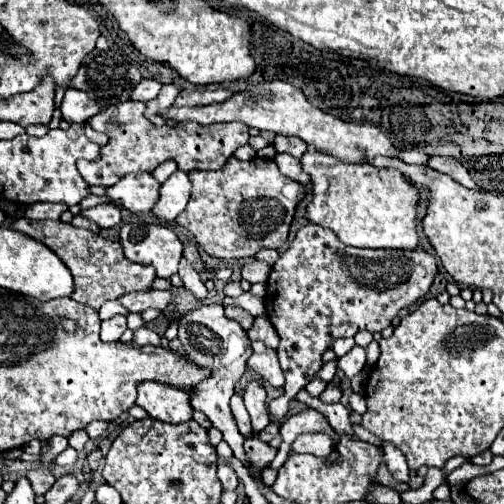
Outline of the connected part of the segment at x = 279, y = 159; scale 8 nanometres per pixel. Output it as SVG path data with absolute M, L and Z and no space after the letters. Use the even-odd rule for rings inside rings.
M277 154L275 156L275 162L277 162L277 166L279 166L279 170L283 174L287 174L289 178L301 182L303 186L307 186L311 182L311 176L307 172L303 172L299 158L293 158L291 154Z

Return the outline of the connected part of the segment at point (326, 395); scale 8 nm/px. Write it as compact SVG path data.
M329 382L329 386L325 388L325 392L323 392L319 398L321 398L325 404L333 404L333 402L339 402L339 400L341 400L341 396L343 396L341 388L339 388L337 384Z

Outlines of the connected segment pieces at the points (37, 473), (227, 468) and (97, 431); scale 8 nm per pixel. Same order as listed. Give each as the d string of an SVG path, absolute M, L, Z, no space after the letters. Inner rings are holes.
M45 466L35 468L35 470L29 470L29 472L27 472L27 480L31 482L35 496L43 496L43 494L53 486L53 482L55 482L53 474L51 474Z
M221 460L221 462L219 462L217 476L219 476L221 484L223 484L223 490L235 490L235 488L237 488L237 484L239 484L239 478L237 478L237 474L235 474L233 466L231 466L229 462L225 462L225 460Z
M93 421L85 427L85 430L91 439L96 439L104 435L109 426L109 422Z

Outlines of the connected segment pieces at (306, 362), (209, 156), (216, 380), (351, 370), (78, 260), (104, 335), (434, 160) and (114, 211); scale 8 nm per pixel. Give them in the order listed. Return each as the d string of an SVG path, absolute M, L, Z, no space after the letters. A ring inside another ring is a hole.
M317 224L303 226L297 232L291 246L279 256L267 280L267 296L265 296L267 316L281 338L277 352L287 380L284 394L269 404L270 415L279 422L284 421L289 411L289 401L317 376L317 372L323 366L321 356L333 344L333 340L355 336L359 330L369 332L385 330L391 324L391 320L399 314L399 310L409 308L425 298L435 280L435 274L437 274L437 260L421 248L409 252L351 248L323 226Z
M123 102L101 110L97 116L89 118L87 124L105 132L111 140L101 148L99 162L79 162L79 172L91 186L113 186L119 178L131 172L153 172L159 164L175 160L181 170L221 170L225 162L235 154L235 150L249 140L249 128L241 122L209 124L201 126L195 122L179 122L175 126L155 126L143 116L143 102Z
M203 304L197 310L187 312L185 316L181 316L179 326L181 326L179 328L179 340L183 344L183 350L185 350L187 358L191 358L191 362L199 362L199 366L209 366L209 370L215 370L215 374L207 382L203 382L203 390L199 390L199 394L191 396L191 406L195 410L201 410L213 422L213 426L217 430L221 430L223 440L231 446L235 458L241 460L241 464L249 470L249 474L255 480L263 482L261 480L261 470L255 468L245 456L245 450L243 450L245 438L237 430L235 418L229 410L229 401L234 395L235 382L243 376L245 364L251 356L251 340L249 340L247 332L239 326L239 322L225 318L221 304L209 304L209 306Z
M353 346L343 358L339 358L339 370L345 372L345 376L353 378L357 372L363 370L365 366L365 360L367 360L367 354L365 354L365 348L361 346Z
M29 218L13 220L11 228L19 230L23 234L35 236L39 242L49 246L73 274L75 290L73 290L71 298L75 302L91 306L93 310L99 310L103 306L103 302L117 300L123 294L147 292L147 290L151 290L153 280L157 278L153 266L135 264L135 262L127 260L119 242L107 240L101 234L93 234L91 230L75 228L61 220L29 220Z
M113 316L109 320L103 320L101 322L101 340L103 342L117 342L125 330L127 330L125 316Z
M429 156L427 166L429 166L429 168L433 168L433 170L443 172L443 174L447 174L447 176L451 176L453 180L457 180L459 184L463 184L463 186L467 186L467 188L475 188L475 190L479 188L479 186L473 182L473 178L469 176L467 168L465 168L459 160L455 160L455 158L445 158L445 156Z
M99 204L95 208L83 210L83 216L97 222L99 228L113 228L121 222L121 210L115 204Z

